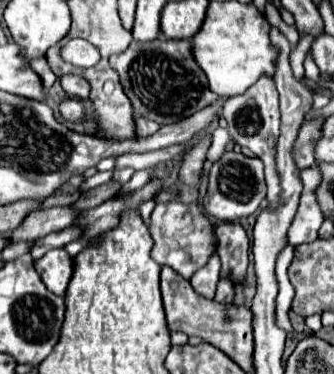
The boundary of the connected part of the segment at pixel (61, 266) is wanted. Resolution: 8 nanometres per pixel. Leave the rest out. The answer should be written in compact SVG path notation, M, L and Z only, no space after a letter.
M55 248L35 260L35 270L39 272L43 284L57 296L65 296L65 288L71 280L71 268L71 256L63 248Z

